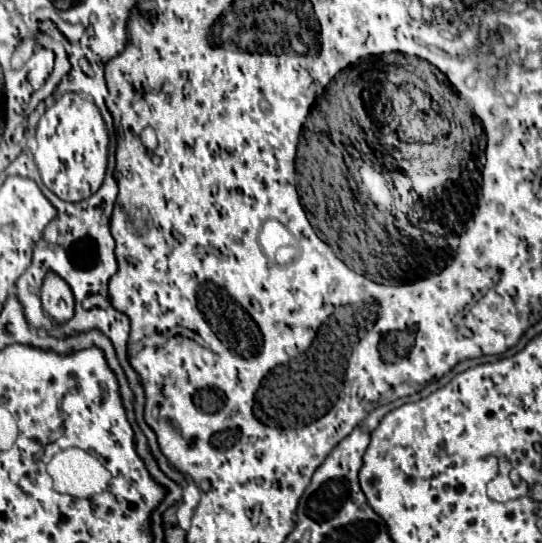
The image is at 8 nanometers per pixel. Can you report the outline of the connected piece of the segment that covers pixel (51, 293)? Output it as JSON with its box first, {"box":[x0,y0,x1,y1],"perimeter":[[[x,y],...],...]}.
{"box":[39,272,73,322],"perimeter":[[[53,272],[47,274],[39,296],[41,296],[45,312],[55,322],[65,322],[73,316],[73,294],[71,294],[69,286]]]}

